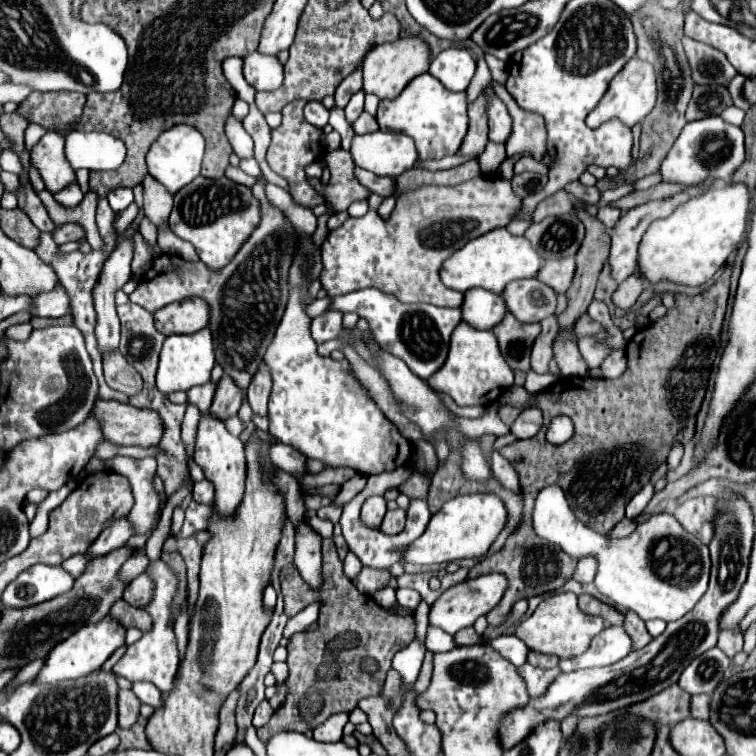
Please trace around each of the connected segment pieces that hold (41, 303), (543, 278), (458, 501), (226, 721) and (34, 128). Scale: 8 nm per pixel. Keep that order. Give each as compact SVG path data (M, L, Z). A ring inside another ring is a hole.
M58 288L50 294L38 294L32 298L32 316L44 316L44 318L60 318L70 310L68 296L64 294L64 288Z
M560 258L560 260L548 260L544 266L538 270L536 278L540 282L548 284L556 294L564 294L572 282L574 276L574 258Z
M476 492L452 498L430 518L426 532L410 544L404 552L404 564L442 564L460 558L478 558L488 552L508 522L508 510L504 502L490 492Z
M236 688L224 702L224 706L220 708L220 726L218 726L218 732L216 732L216 750L224 748L224 746L232 746L234 738L236 738L236 718L234 718L234 710L236 710L236 704L238 704L238 698L240 698L240 688Z
M28 124L28 128L26 128L26 148L30 150L38 140L40 140L40 136L46 132L46 128L42 128L40 124Z

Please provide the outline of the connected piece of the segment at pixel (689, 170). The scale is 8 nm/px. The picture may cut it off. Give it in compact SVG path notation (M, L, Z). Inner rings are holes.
M720 116L688 122L668 156L662 162L660 174L664 182L680 186L696 186L708 178L730 182L734 170L744 162L744 132L738 126L724 122Z

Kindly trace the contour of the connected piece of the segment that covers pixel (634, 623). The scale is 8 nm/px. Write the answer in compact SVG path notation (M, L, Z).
M624 612L624 630L628 632L628 636L632 638L632 646L638 650L638 648L644 648L652 636L648 634L644 622L634 614L634 612Z

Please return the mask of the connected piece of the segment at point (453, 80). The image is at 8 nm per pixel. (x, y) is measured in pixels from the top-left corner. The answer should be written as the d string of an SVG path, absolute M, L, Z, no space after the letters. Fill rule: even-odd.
M466 48L442 50L430 64L430 74L448 90L466 90L476 72L476 62Z

